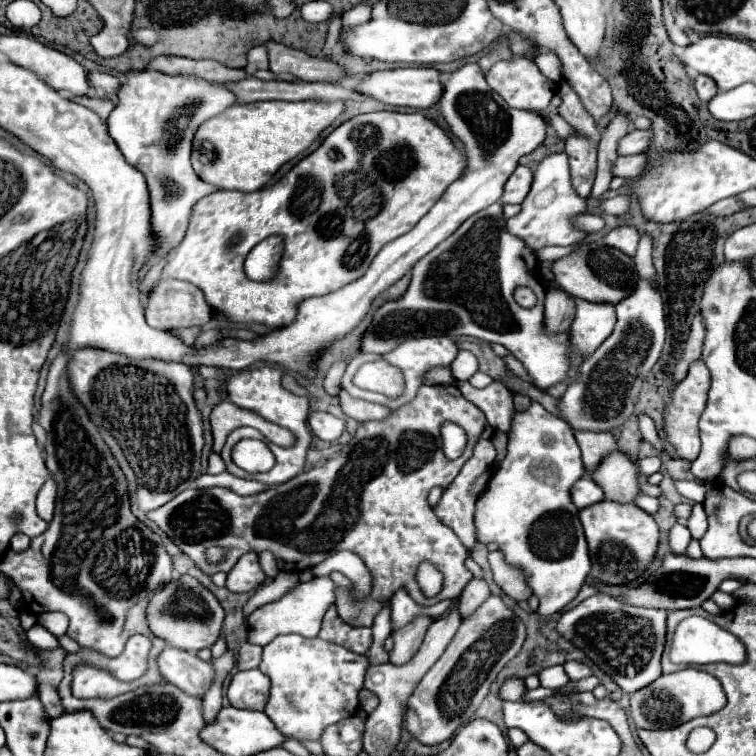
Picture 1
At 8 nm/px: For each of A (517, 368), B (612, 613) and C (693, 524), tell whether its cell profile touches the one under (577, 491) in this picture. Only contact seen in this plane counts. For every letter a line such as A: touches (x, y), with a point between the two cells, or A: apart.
A: apart
B: apart
C: apart

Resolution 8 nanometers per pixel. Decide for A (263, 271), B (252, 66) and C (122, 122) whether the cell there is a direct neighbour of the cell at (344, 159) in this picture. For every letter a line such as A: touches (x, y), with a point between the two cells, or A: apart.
A: touches (277, 263)
B: apart
C: touches (192, 214)

